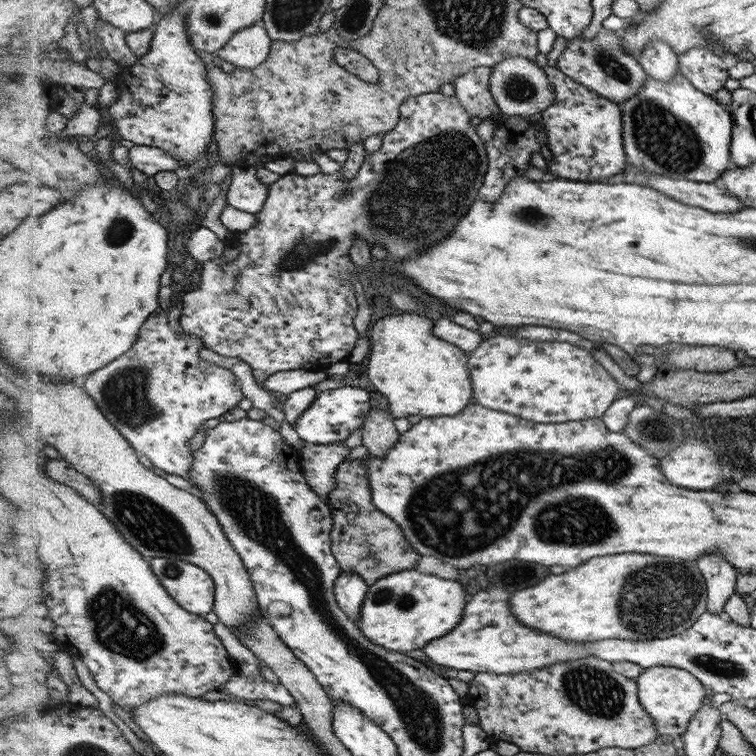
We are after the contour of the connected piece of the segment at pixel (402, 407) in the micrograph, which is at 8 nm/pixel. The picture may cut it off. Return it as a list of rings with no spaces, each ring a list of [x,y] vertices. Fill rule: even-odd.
[[[402,312],[371,320],[367,375],[374,388],[388,399],[393,419],[409,414],[428,418],[454,416],[473,402],[475,390],[467,364],[470,355],[436,338],[432,334],[434,322],[416,313]]]

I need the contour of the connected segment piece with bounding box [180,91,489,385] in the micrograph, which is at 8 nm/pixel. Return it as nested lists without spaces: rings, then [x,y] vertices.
[[[440,91],[411,96],[401,106],[399,125],[396,126],[396,129],[383,136],[382,145],[378,151],[371,154],[365,153],[363,163],[351,179],[343,181],[343,174],[340,171],[326,174],[321,170],[318,173],[314,172],[313,175],[301,175],[290,170],[282,176],[275,177],[275,182],[271,183],[271,193],[265,203],[265,209],[257,214],[259,225],[253,226],[250,230],[232,232],[228,246],[236,246],[241,253],[233,261],[228,261],[225,264],[223,255],[218,260],[203,263],[201,268],[202,281],[199,289],[184,294],[184,309],[180,324],[182,324],[186,332],[200,335],[207,347],[221,354],[221,356],[232,356],[232,358],[246,360],[252,366],[257,381],[262,385],[265,385],[266,381],[276,372],[286,370],[326,373],[330,365],[347,360],[358,340],[358,334],[352,321],[354,316],[356,316],[356,312],[358,312],[358,302],[350,281],[350,276],[354,272],[344,270],[344,268],[348,268],[346,262],[352,264],[348,260],[348,252],[350,252],[350,248],[354,244],[354,236],[364,238],[370,246],[382,244],[398,260],[410,258],[410,256],[414,256],[414,252],[420,252],[420,250],[436,244],[438,240],[442,240],[446,234],[450,234],[454,230],[454,226],[460,222],[460,218],[464,218],[464,214],[468,212],[468,208],[476,200],[478,190],[481,189],[480,186],[483,186],[486,170],[489,169],[484,145],[485,142],[478,138],[476,130],[470,128],[470,114],[467,113],[466,107],[459,101],[459,98],[446,96]]]

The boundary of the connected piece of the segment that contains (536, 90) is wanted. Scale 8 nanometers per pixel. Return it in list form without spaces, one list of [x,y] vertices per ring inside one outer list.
[[[509,56],[499,64],[491,67],[491,82],[489,89],[499,106],[499,109],[510,117],[540,116],[544,109],[554,104],[554,91],[551,82],[540,66],[534,60],[523,56]]]

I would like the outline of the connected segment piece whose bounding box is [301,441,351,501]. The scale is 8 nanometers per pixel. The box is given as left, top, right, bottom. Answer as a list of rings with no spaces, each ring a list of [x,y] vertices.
[[[343,441],[327,445],[306,444],[301,449],[304,478],[323,501],[334,488],[338,466],[343,465],[350,452]]]

